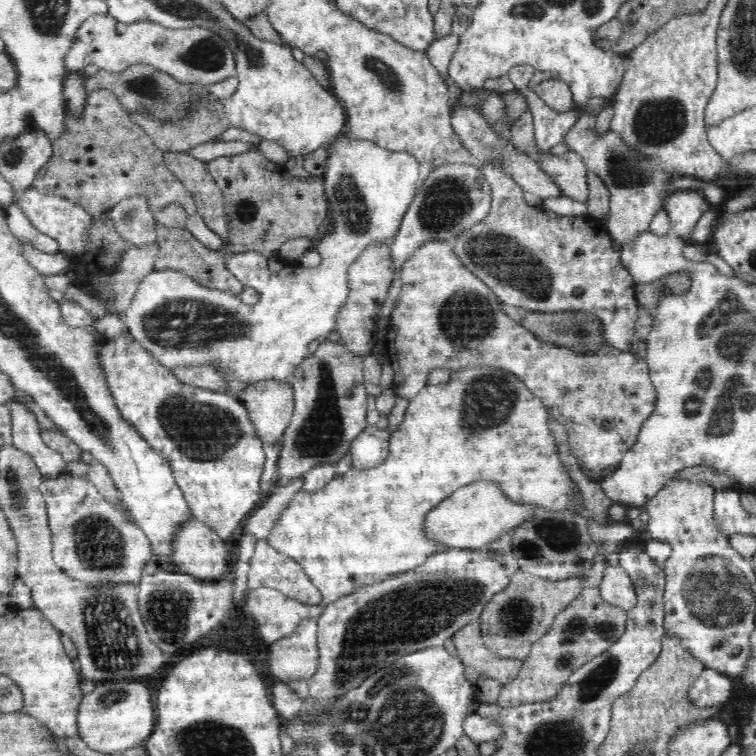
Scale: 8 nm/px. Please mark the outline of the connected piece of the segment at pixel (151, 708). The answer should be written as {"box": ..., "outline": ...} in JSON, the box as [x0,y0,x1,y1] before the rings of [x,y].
{"box":[78,681,157,754],"outline":[[[105,681],[97,683],[90,693],[82,697],[81,703],[78,708],[78,732],[87,747],[96,752],[112,754],[143,746],[154,730],[157,719],[156,702],[150,697],[150,690],[140,682]]]}

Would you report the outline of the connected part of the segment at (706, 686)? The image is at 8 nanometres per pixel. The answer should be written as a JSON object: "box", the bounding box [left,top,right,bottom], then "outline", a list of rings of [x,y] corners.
{"box":[688,668,734,708],"outline":[[[705,668],[702,674],[694,680],[688,697],[699,708],[719,705],[726,707],[728,699],[731,697],[734,681],[724,673]]]}

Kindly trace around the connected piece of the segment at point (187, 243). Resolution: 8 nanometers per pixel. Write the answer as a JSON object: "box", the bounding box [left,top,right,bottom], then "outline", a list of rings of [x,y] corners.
{"box":[155,223,245,295],"outline":[[[159,223],[156,226],[157,242],[160,252],[155,262],[155,270],[177,270],[186,273],[202,286],[214,288],[233,295],[239,295],[245,287],[228,269],[226,264],[226,251],[224,249],[212,250],[196,239],[186,228],[166,228]]]}

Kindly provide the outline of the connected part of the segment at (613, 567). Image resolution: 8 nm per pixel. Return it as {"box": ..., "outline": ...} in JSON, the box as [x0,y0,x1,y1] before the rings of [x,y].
{"box":[599,560,637,612],"outline":[[[615,560],[606,567],[599,592],[603,600],[625,612],[637,606],[637,594],[631,576]]]}

